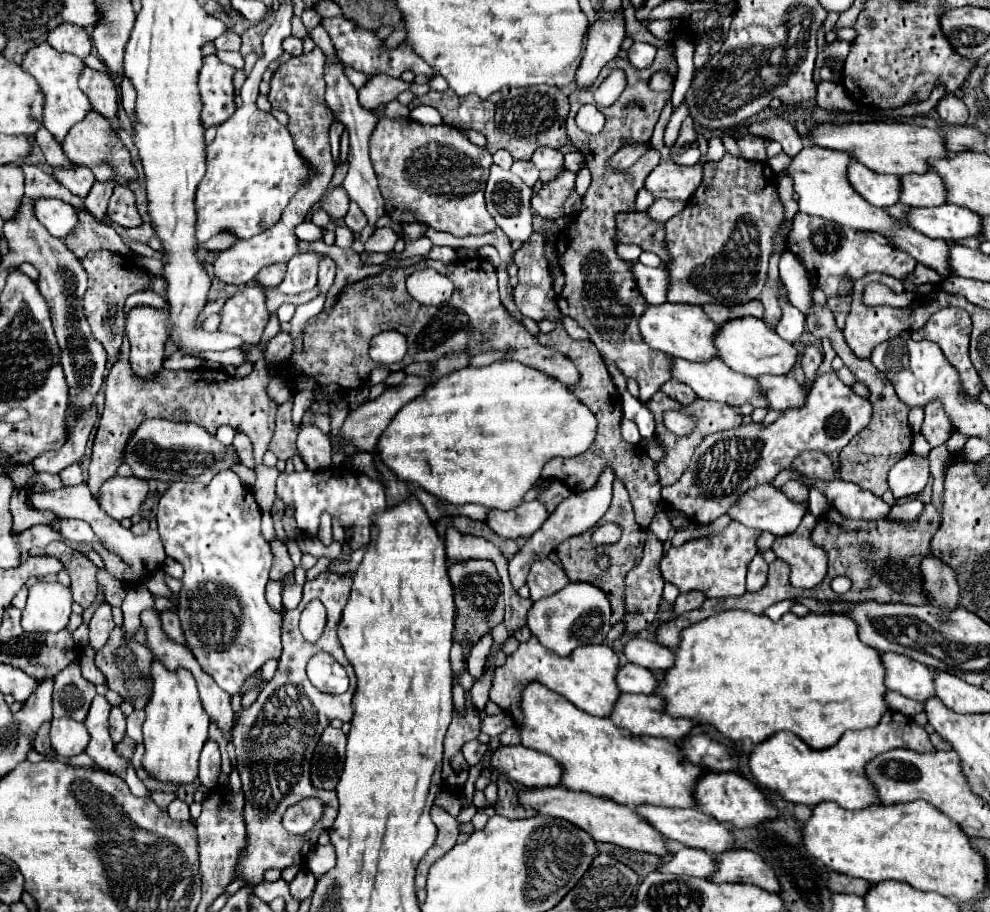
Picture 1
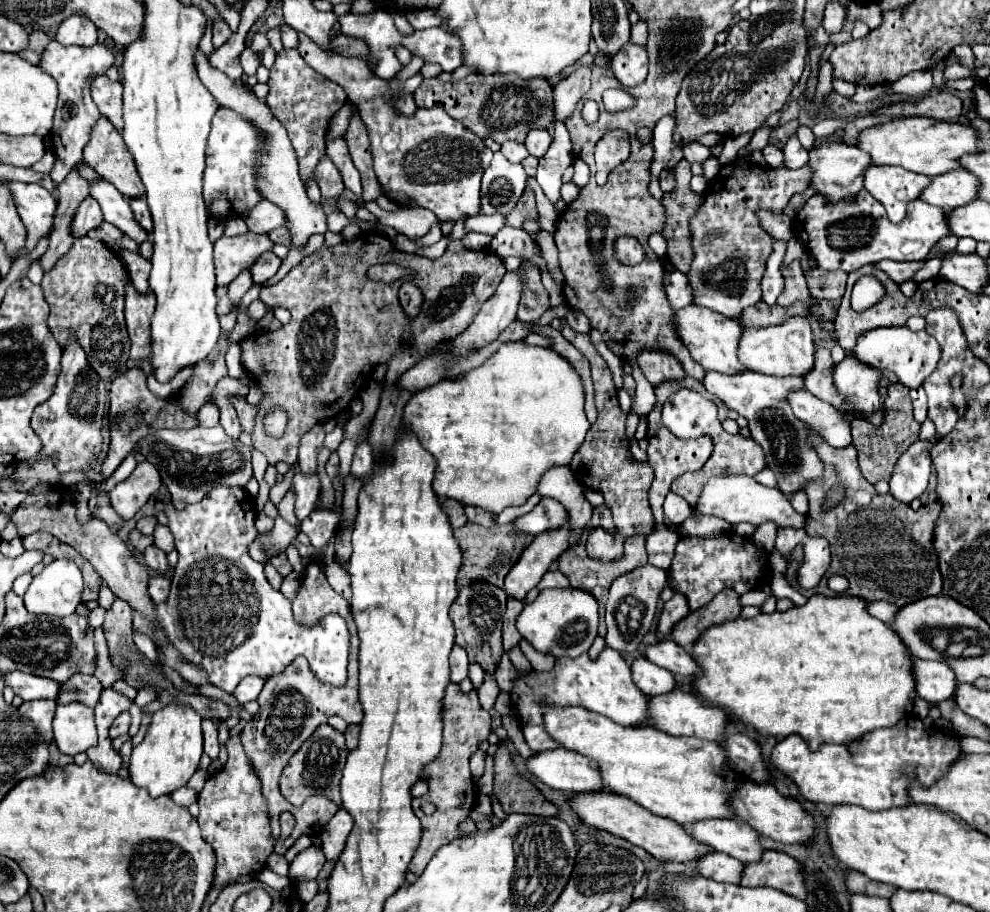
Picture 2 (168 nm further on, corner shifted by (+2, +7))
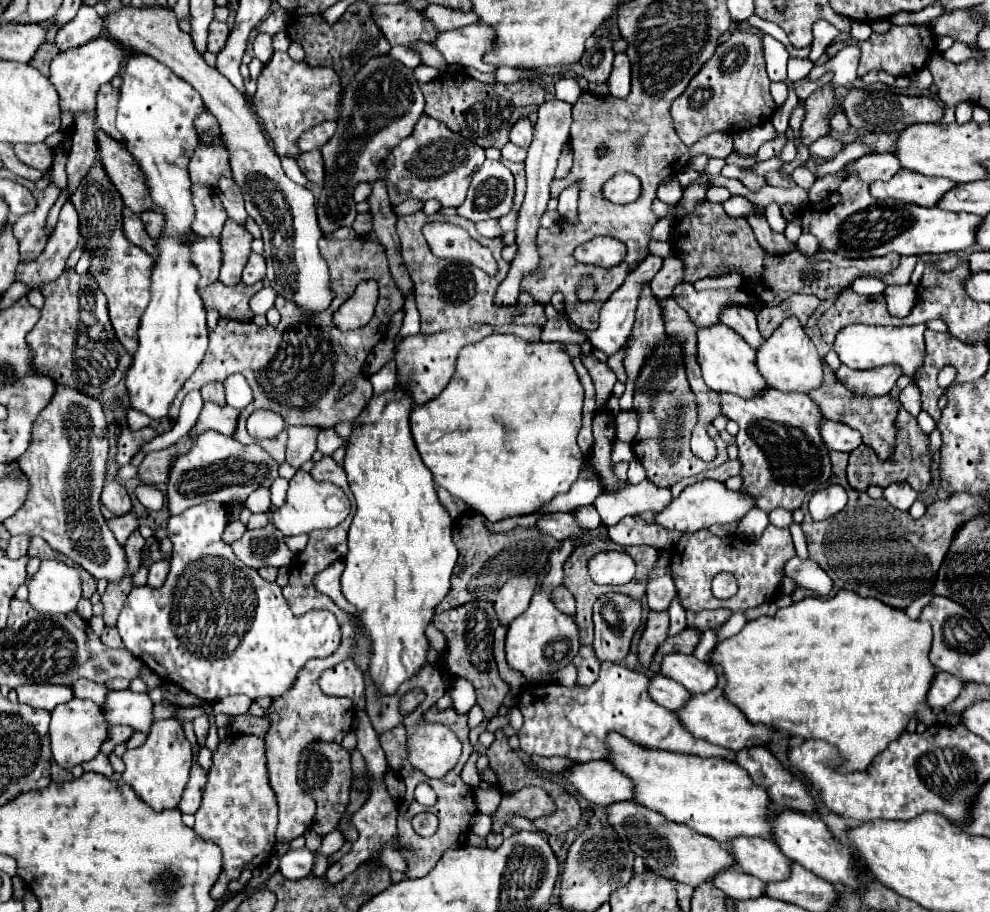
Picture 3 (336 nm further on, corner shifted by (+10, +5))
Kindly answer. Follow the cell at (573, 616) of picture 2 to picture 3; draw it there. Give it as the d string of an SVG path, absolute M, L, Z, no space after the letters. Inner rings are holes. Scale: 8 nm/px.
M543 587L541 593L535 593L533 599L531 599L531 605L525 613L521 613L519 617L515 617L511 623L509 623L509 629L507 629L507 661L511 665L511 669L517 669L521 671L531 683L541 683L541 681L549 681L551 675L555 671L559 671L561 667L569 665L573 661L573 657L579 653L579 629L577 629L577 621L573 615L567 615L563 611L559 611L553 601L551 601L551 589L549 587Z

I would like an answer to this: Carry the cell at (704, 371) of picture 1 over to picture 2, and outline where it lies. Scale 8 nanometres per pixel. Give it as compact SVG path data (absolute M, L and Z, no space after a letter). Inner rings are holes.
M709 371L703 381L705 389L719 397L729 409L737 411L741 417L749 421L751 439L761 445L765 451L767 469L777 475L777 487L789 497L797 491L803 491L805 485L823 475L823 465L809 443L807 425L797 419L787 403L789 391L803 389L805 383L801 377L771 377L755 371L745 371L739 375L723 375L717 371Z

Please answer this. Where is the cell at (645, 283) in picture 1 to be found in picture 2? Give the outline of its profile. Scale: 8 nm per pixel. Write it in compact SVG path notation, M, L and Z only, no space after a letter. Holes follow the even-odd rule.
M681 271L665 273L665 291L673 309L693 305L693 291L689 291L689 277Z

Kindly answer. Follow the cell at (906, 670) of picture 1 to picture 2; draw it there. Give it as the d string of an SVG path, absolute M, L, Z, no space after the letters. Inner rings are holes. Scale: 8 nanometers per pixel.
M913 659L913 673L917 679L917 695L929 703L951 699L955 693L955 675L943 661Z

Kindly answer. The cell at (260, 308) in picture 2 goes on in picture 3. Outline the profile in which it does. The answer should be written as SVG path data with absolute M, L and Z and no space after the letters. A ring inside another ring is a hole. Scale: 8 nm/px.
M267 285L267 287L263 287L259 293L255 293L255 297L249 301L249 307L251 307L251 311L253 311L255 315L265 315L265 313L273 307L273 303L275 303L275 293L273 293L273 289Z

